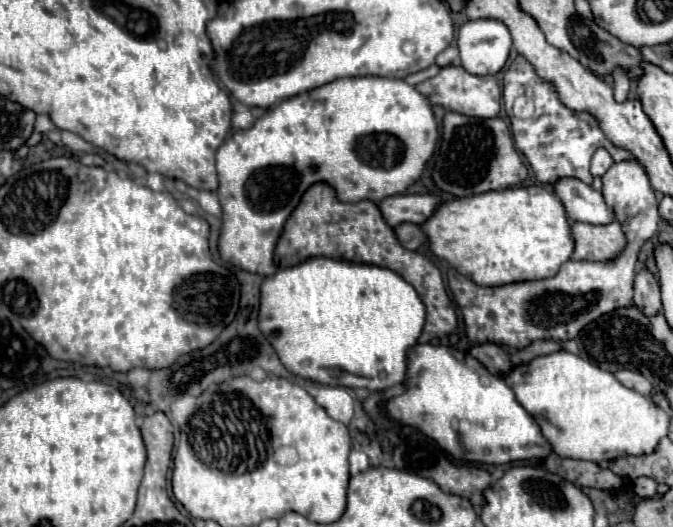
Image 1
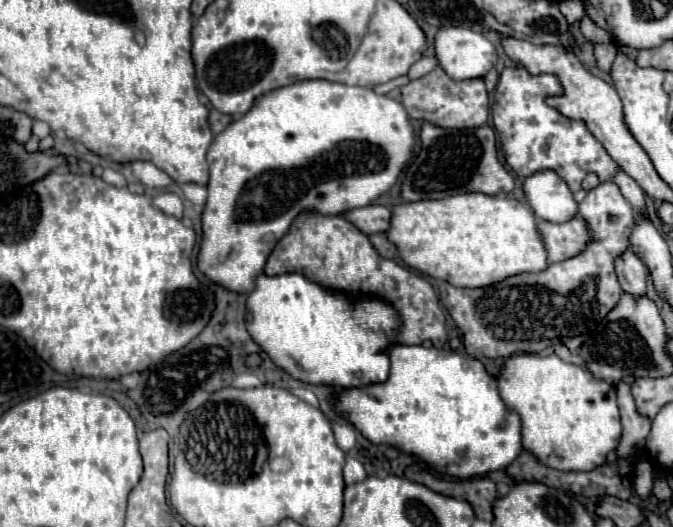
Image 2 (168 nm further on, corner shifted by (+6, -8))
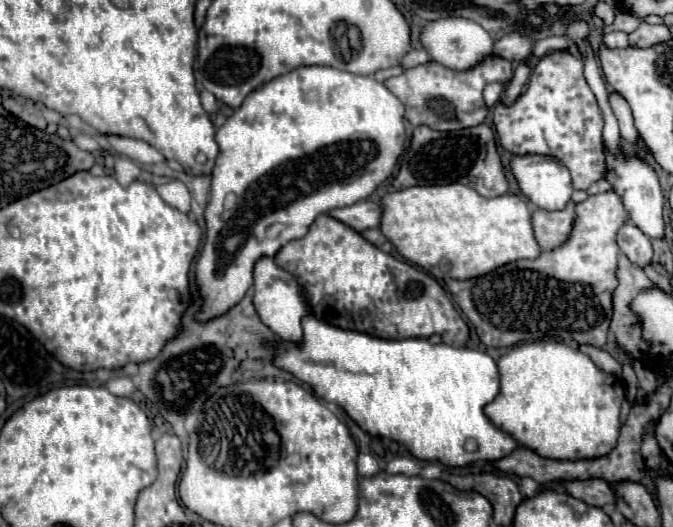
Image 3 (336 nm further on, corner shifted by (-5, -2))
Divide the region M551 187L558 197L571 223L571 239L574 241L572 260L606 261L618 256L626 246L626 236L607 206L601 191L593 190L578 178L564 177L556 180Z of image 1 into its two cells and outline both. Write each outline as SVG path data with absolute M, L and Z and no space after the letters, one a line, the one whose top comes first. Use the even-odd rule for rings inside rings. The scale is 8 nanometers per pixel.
M560 178L551 187L570 220L590 224L606 224L615 220L601 191L593 190L591 185L578 178Z
M617 220L606 224L573 221L571 239L574 241L572 260L611 260L626 246L626 236Z

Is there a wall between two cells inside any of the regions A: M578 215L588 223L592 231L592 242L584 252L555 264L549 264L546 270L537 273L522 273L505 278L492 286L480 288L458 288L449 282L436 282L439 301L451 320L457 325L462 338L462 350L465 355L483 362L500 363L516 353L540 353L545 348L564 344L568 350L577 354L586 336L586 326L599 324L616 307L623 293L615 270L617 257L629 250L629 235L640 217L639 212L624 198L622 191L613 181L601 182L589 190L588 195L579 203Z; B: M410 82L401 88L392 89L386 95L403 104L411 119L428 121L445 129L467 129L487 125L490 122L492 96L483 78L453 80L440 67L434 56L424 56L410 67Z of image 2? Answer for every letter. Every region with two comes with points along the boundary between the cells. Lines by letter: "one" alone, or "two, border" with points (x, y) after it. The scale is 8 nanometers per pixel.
A: one
B: two, border (439, 65), (428, 73), (410, 81)

